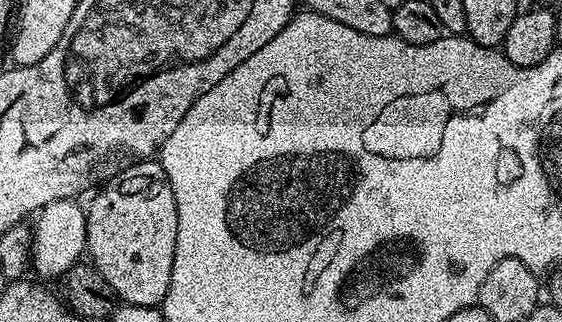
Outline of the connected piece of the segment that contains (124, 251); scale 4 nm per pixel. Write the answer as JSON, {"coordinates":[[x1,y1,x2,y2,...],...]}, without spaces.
{"coordinates":[[155,159,139,161,111,178,95,195,85,209,90,264,105,275,105,283,113,287,120,302,162,306,177,247,177,203,163,166]]}

